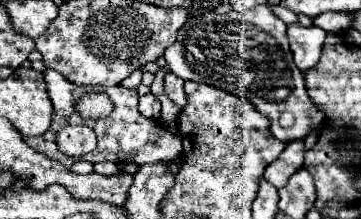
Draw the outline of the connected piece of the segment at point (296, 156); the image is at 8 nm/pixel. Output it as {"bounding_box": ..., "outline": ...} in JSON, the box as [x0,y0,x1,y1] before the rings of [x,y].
{"bounding_box":[263,140,305,188],"outline":[[[303,140],[289,142],[285,150],[279,154],[279,158],[265,168],[263,178],[269,180],[275,188],[283,188],[287,180],[303,166],[303,158],[305,158],[305,142]]]}

